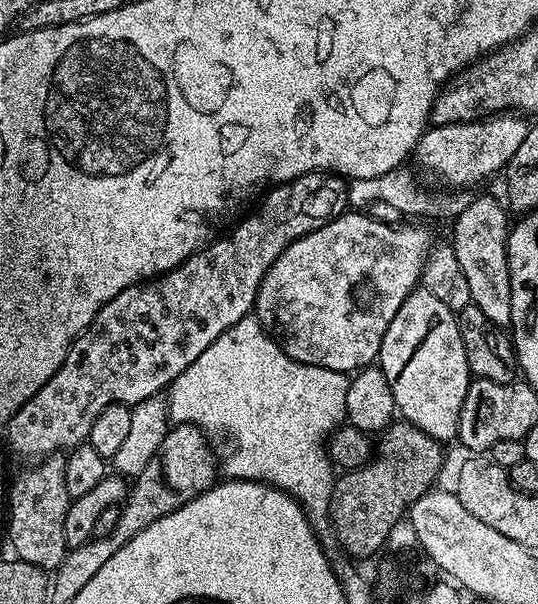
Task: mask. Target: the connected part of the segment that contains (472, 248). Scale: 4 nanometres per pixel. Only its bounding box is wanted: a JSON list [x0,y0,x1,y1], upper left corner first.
[451,198,513,328]

